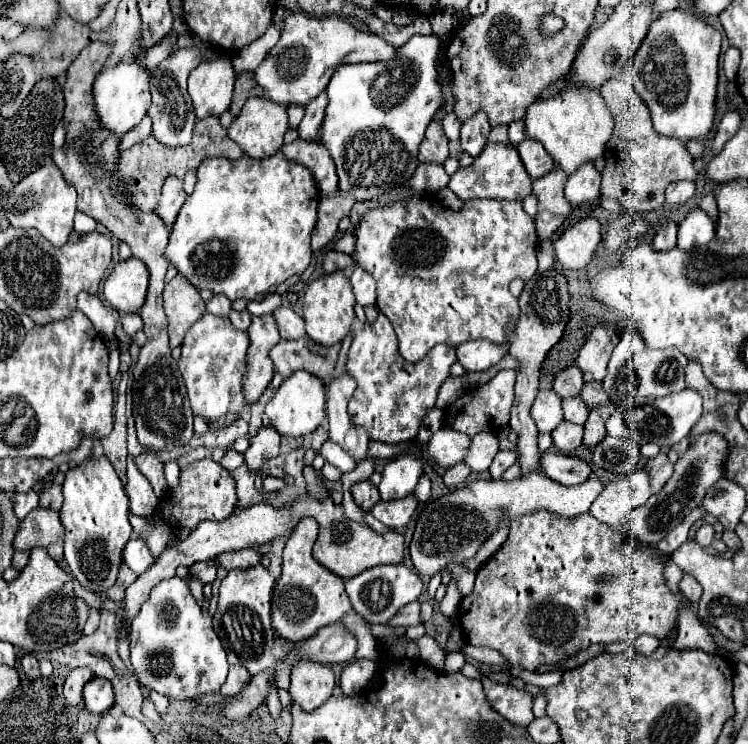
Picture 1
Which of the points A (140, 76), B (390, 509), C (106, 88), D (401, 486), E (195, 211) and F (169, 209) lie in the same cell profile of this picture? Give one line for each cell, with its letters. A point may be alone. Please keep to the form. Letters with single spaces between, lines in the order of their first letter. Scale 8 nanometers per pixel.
A C
B
D
E
F

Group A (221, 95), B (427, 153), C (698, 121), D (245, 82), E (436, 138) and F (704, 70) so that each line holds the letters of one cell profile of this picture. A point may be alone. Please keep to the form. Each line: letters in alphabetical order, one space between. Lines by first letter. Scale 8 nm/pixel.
A
B E
C F
D

